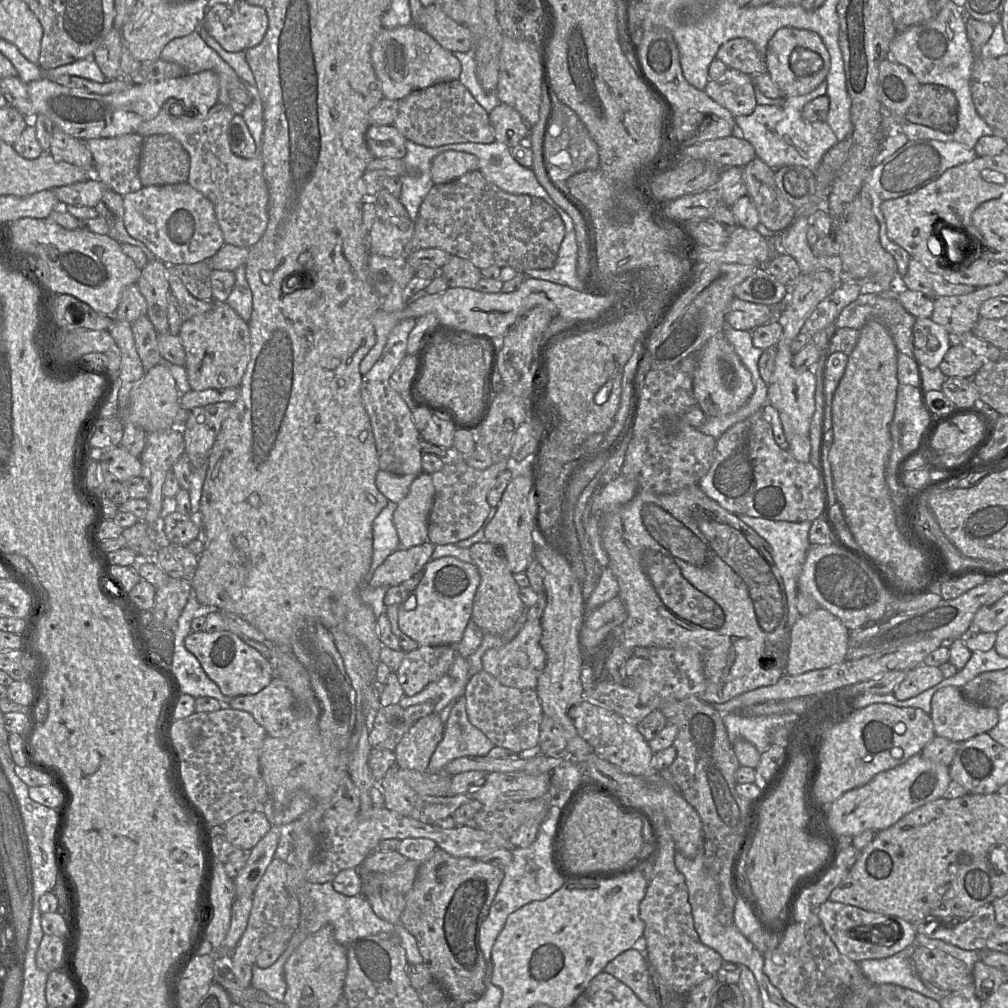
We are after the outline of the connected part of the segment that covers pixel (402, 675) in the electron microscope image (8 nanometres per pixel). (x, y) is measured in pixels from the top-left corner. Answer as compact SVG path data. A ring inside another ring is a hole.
M419 645L411 652L405 653L401 664L395 672L405 696L413 696L419 693L430 682L438 681L447 674L456 655L456 647L453 645Z

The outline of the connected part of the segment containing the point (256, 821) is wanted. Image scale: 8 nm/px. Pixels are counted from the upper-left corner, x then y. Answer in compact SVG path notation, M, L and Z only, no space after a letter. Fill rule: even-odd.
M261 809L241 812L224 824L228 840L250 851L270 830L271 824Z

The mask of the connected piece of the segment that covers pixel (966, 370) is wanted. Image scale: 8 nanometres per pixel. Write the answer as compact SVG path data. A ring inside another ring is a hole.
M954 339L939 369L947 378L972 379L985 364L985 360Z

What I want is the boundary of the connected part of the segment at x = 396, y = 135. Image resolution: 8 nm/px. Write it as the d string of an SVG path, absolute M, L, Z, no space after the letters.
M370 125L365 137L373 158L403 159L406 155L406 139L394 125Z

